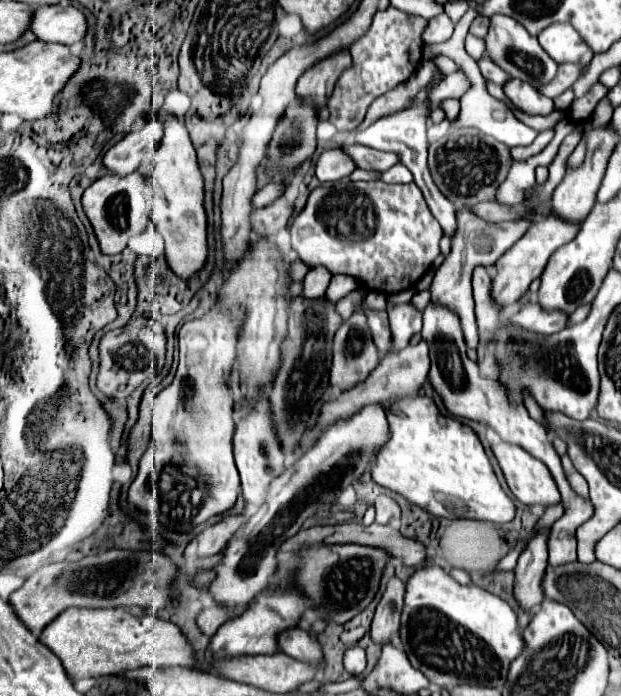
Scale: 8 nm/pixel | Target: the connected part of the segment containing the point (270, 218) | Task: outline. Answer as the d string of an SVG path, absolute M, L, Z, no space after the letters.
M282 196L270 206L252 212L252 232L256 236L270 238L278 244L281 252L288 252L291 250L288 220L292 212L294 204Z

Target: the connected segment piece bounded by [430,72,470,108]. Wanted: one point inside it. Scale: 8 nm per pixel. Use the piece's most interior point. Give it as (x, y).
(454, 85)

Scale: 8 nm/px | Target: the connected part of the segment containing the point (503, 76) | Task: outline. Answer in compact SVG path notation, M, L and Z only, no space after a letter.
M484 56L478 64L480 64L480 72L482 72L484 78L488 78L488 80L500 84L500 86L504 86L510 80L510 76L500 66L496 66L488 56Z

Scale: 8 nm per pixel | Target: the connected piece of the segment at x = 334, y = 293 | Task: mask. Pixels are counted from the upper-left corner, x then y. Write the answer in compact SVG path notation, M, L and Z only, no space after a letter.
M338 274L330 282L330 286L326 290L326 298L332 300L332 302L336 302L336 300L344 298L346 294L350 294L352 290L356 290L356 288L358 288L358 282L354 278L350 278L346 274Z

